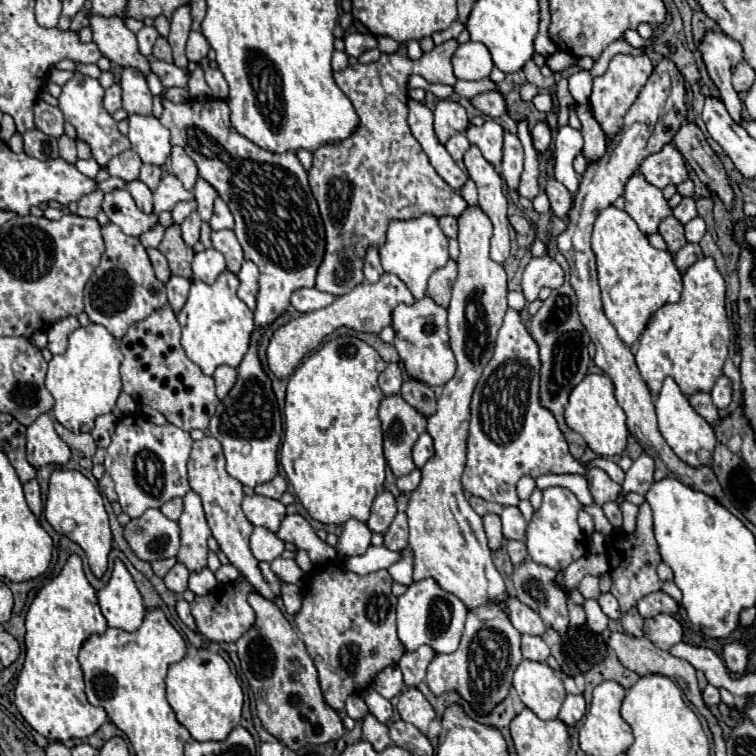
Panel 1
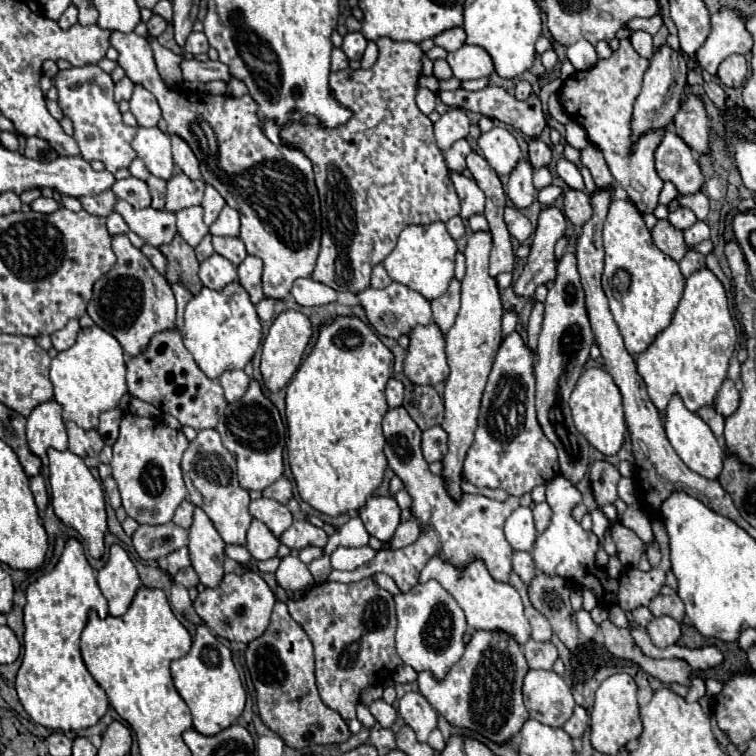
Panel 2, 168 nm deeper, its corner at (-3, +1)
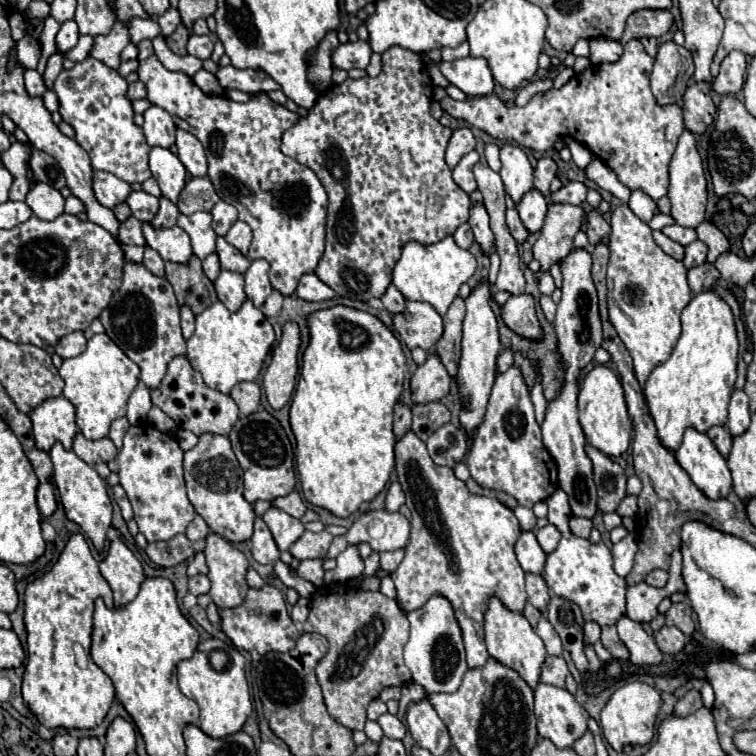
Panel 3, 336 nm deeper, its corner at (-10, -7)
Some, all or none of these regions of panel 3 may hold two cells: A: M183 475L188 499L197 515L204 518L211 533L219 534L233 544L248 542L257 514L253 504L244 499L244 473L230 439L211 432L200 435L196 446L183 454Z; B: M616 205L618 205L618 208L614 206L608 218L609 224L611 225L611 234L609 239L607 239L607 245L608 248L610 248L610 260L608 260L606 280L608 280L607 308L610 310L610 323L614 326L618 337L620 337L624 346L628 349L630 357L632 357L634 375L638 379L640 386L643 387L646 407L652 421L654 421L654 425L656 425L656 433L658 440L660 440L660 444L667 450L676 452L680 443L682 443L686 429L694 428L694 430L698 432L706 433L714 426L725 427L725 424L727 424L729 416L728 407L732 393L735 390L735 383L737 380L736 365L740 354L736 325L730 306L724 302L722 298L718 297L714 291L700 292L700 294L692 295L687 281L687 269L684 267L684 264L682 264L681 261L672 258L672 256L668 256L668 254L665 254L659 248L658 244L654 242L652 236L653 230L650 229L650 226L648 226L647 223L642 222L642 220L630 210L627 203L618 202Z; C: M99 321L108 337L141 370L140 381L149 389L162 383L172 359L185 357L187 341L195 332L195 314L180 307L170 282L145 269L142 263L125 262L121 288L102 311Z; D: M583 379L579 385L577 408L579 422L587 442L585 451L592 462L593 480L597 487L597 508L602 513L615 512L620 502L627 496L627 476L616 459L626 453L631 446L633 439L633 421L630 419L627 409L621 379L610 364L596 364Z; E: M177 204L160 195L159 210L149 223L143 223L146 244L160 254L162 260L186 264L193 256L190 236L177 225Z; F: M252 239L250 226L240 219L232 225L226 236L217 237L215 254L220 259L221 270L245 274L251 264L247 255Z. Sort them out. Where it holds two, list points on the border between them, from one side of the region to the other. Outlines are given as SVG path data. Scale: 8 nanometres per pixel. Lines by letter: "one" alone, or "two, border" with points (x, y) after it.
A: one
B: two, border (693, 295), (681, 310), (680, 335), (671, 353), (649, 374), (643, 386)
C: two, border (181, 307), (179, 311), (179, 325), (181, 335), (187, 340)
D: two, border (587, 443), (602, 451), (616, 458)
E: two, border (149, 224), (157, 228), (176, 225)
F: two, border (223, 236), (234, 246), (246, 256)

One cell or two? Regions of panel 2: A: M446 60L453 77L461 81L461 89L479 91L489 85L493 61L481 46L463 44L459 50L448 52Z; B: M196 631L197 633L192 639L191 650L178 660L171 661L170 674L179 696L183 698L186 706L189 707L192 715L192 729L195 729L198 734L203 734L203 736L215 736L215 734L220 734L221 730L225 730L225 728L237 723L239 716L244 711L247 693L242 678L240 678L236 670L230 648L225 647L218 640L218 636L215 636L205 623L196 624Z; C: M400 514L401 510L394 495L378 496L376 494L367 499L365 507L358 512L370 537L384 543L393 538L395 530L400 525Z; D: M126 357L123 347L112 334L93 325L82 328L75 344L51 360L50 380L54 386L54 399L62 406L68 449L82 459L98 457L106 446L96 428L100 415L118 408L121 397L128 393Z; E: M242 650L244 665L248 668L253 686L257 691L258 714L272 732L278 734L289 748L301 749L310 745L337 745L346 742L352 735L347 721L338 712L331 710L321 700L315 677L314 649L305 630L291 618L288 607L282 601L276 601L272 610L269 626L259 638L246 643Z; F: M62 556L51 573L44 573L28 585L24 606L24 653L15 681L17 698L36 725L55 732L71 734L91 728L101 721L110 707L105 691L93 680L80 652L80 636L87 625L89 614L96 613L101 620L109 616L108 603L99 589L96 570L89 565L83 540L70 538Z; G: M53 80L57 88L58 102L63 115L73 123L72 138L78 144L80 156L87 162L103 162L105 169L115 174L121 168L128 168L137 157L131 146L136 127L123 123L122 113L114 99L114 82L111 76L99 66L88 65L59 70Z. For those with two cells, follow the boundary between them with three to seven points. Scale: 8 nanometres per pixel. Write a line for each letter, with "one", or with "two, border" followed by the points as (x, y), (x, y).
A: two, border (489, 77), (476, 77), (461, 81)
B: one
C: one
D: two, border (64, 421), (70, 420), (84, 429), (95, 429)
E: one
F: one
G: one

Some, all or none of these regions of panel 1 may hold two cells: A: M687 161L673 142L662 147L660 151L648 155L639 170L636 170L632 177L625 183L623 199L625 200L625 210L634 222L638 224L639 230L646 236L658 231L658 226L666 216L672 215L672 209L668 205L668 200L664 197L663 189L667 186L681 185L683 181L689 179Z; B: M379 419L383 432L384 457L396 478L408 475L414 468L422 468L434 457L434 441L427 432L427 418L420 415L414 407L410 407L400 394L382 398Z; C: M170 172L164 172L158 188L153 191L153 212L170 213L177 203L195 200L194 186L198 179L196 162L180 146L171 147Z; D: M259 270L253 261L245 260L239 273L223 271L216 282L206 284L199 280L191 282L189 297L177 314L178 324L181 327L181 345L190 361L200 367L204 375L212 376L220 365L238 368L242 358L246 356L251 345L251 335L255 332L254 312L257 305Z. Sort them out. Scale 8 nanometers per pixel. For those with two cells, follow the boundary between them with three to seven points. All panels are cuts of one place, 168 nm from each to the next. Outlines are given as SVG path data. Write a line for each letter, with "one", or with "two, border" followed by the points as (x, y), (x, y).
A: two, border (638, 170), (649, 182), (662, 190)
B: two, border (426, 432), (424, 431), (417, 438), (411, 448), (415, 467)
C: two, border (169, 172), (185, 188), (192, 190)
D: two, border (237, 274), (237, 296), (252, 310)

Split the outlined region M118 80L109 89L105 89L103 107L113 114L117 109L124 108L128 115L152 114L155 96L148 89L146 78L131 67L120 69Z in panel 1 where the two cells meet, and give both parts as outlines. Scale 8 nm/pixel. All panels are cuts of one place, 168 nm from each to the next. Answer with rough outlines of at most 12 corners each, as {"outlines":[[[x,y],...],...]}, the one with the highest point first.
{"outlines":[[[120,69],[122,108],[128,115],[152,114],[155,96],[146,78]],[[117,81],[105,89],[103,107],[113,114],[122,108],[122,88]]]}

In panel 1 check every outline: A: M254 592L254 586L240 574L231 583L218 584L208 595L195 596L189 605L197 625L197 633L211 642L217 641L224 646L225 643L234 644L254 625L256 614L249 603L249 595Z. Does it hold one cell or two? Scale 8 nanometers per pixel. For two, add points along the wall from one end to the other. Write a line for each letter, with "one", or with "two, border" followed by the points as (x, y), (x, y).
A: one

